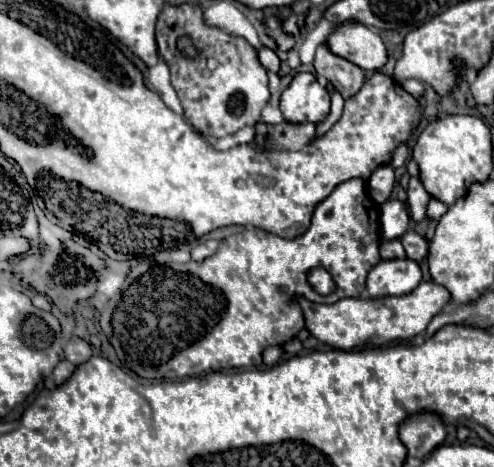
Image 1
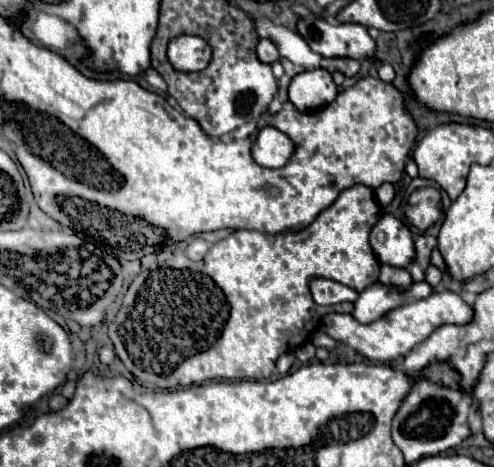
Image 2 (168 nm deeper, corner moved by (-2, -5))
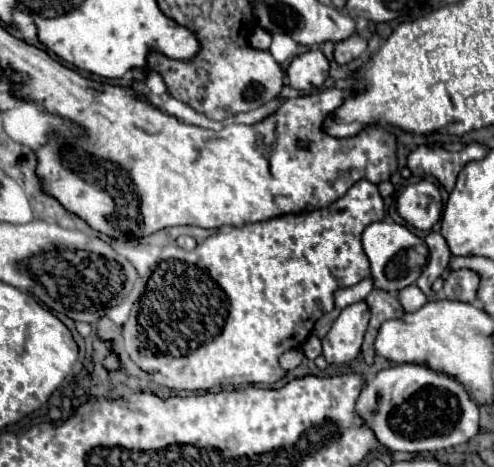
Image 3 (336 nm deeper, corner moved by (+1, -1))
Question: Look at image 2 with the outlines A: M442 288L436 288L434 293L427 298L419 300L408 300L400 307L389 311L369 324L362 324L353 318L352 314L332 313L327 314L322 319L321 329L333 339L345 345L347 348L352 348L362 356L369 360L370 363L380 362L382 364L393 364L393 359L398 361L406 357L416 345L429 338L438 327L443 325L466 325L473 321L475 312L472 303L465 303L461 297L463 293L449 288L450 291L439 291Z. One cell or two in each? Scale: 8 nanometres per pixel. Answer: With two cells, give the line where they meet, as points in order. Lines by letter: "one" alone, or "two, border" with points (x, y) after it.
A: one

